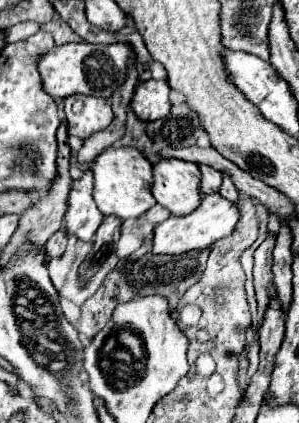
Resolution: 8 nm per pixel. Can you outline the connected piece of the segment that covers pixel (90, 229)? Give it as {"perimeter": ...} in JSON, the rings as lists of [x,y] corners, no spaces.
{"perimeter":[[[87,170],[79,180],[73,182],[73,188],[67,198],[67,212],[63,218],[65,234],[75,236],[83,242],[89,242],[95,234],[95,228],[103,222],[103,214],[97,210],[93,200],[93,176]]]}

